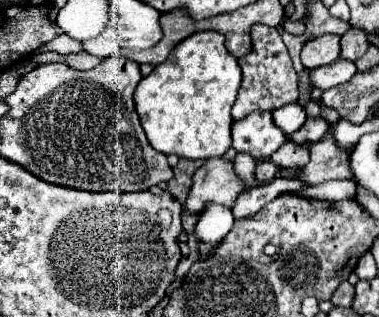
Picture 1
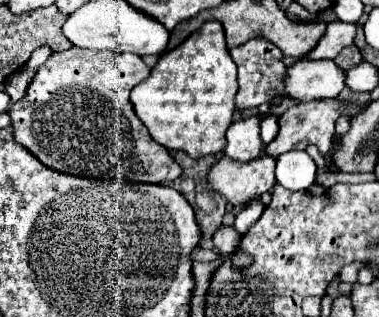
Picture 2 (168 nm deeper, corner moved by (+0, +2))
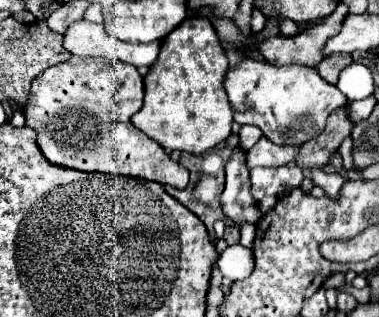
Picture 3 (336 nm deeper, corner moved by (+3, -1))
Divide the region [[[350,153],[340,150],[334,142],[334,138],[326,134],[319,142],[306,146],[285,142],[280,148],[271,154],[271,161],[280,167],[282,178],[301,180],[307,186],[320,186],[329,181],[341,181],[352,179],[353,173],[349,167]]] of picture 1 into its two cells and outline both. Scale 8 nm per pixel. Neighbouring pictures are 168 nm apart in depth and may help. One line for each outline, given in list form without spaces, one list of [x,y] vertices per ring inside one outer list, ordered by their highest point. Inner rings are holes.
[[[329,134],[319,142],[311,143],[308,152],[308,164],[299,169],[280,169],[282,178],[301,180],[307,186],[352,179],[353,173],[349,167],[350,153],[340,150]]]
[[[287,141],[271,154],[270,159],[280,169],[299,169],[308,164],[310,157],[308,147]]]

